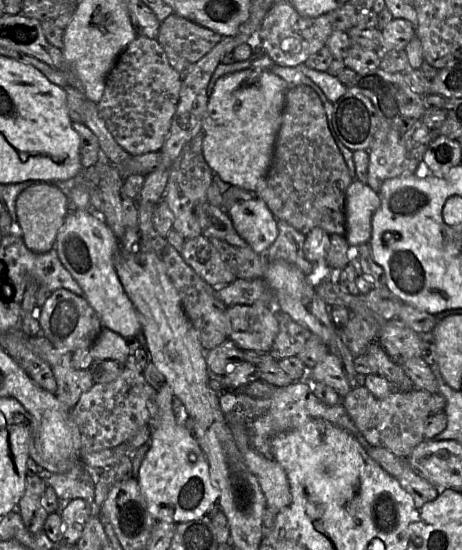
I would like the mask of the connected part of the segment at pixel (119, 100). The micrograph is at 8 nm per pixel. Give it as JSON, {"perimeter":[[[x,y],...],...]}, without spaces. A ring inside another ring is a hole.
{"perimeter":[[[137,35],[136,38],[133,41],[131,41],[126,46],[126,48],[121,52],[115,64],[113,65],[113,67],[111,68],[110,72],[107,75],[104,93],[102,95],[102,98],[98,102],[97,106],[99,114],[104,120],[106,127],[108,128],[108,130],[110,131],[116,142],[126,152],[128,152],[132,156],[139,156],[149,152],[158,152],[161,150],[165,142],[165,139],[169,133],[172,119],[176,111],[181,83],[182,83],[182,76],[169,64],[166,54],[157,39],[150,39],[145,36]]]}

